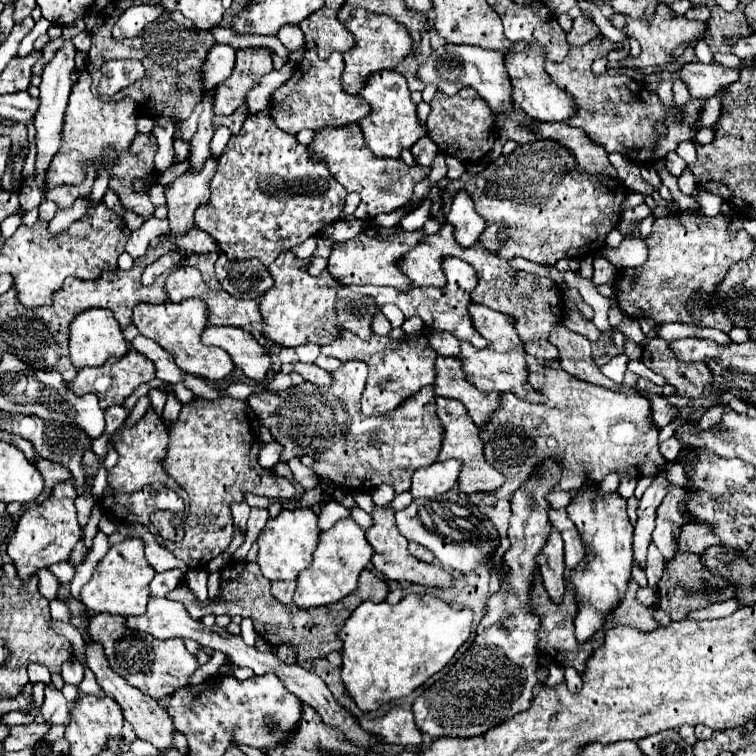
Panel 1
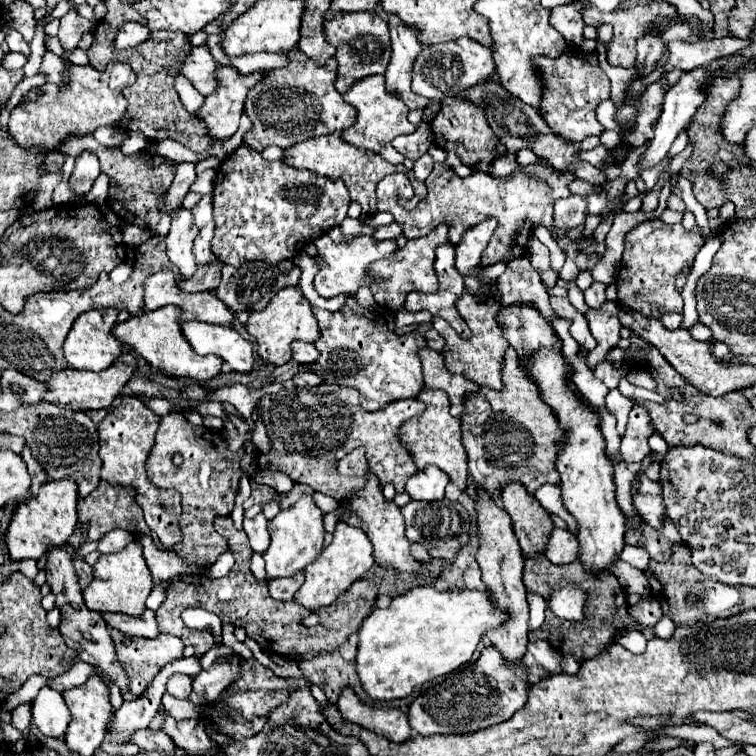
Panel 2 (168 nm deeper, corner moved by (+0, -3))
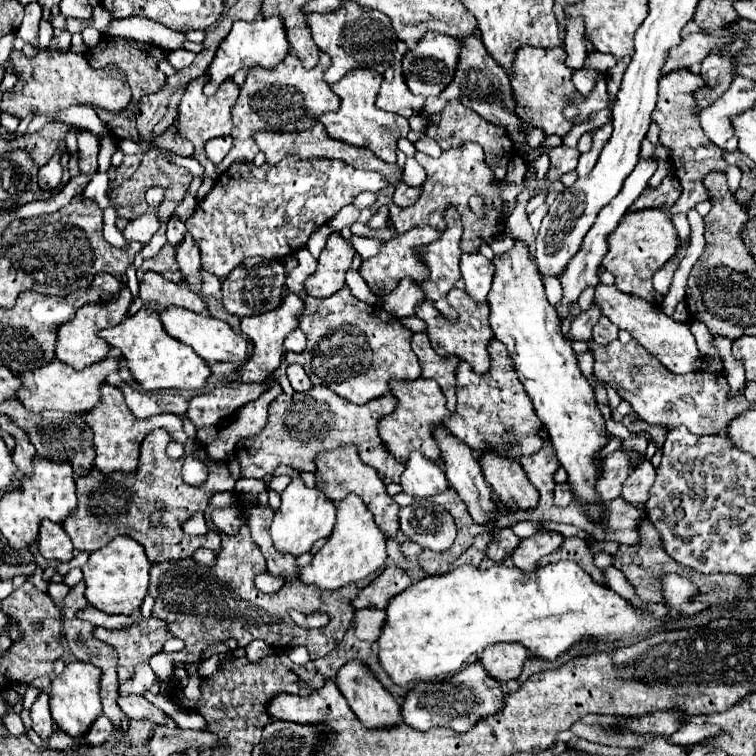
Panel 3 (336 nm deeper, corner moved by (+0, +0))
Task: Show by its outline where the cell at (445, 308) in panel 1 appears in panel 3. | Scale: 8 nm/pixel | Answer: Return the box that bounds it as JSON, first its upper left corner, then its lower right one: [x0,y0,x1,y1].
[419,208,463,322]

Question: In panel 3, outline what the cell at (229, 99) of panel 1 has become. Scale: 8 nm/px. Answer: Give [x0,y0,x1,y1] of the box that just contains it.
[179,74,241,180]

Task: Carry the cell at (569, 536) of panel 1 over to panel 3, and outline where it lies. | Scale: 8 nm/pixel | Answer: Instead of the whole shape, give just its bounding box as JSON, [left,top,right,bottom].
[511,530,565,572]

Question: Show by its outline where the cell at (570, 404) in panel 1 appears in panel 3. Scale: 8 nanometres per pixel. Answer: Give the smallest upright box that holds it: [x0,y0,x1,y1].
[445,340,545,460]

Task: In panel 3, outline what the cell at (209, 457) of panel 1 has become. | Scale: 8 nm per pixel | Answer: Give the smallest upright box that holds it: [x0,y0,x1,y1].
[63,430,235,562]

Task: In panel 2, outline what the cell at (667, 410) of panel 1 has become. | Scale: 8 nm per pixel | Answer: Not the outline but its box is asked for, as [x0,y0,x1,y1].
[621,405,653,463]

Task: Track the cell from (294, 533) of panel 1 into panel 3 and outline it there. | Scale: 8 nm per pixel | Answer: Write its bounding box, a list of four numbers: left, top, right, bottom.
[271,480,335,556]

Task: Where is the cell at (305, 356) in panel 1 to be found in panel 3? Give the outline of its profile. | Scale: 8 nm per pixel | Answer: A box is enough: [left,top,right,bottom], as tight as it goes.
[285,328,307,352]

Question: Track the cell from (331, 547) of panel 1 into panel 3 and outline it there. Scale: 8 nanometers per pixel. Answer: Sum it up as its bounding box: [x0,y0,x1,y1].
[301,494,387,590]

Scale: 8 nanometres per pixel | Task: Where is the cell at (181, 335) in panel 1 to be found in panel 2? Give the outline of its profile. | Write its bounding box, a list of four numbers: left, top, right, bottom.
[113,305,221,383]

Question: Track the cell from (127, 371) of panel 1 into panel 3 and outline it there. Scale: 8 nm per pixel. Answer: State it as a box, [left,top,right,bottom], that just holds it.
[17,358,119,414]

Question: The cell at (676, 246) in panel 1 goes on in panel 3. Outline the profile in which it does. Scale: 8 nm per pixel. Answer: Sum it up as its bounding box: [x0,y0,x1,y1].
[605,208,679,304]

